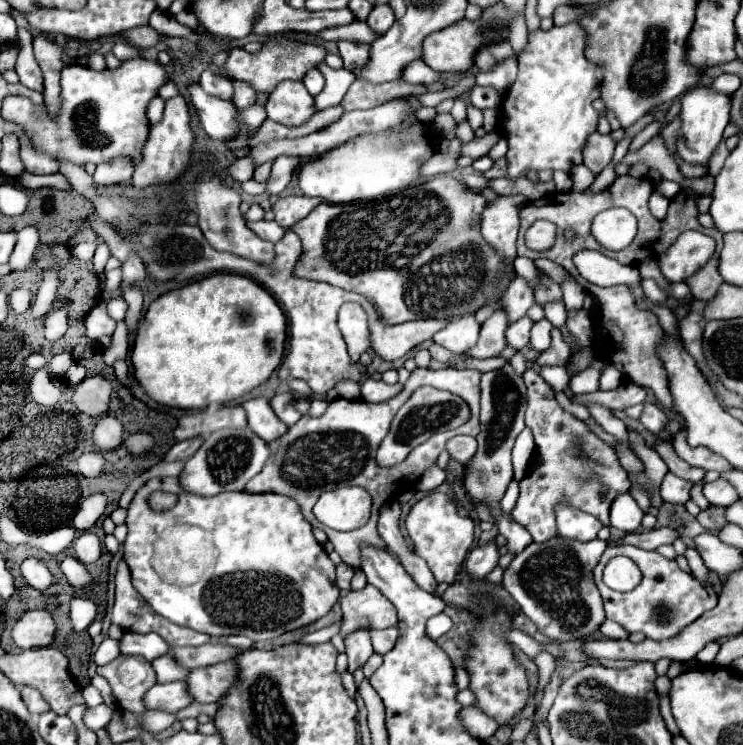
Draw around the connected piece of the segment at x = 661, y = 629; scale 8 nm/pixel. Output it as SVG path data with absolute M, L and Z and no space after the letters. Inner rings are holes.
M609 546L603 552L597 568L593 570L593 576L595 576L595 584L603 598L605 616L609 620L615 620L617 624L621 624L629 634L643 632L651 640L667 640L667 638L679 634L685 626L695 622L703 612L715 608L715 604L717 604L717 594L711 586L707 586L707 584L699 582L695 576L683 572L675 560L667 560L659 552L641 550L637 546ZM619 554L631 558L643 574L641 584L631 592L611 590L603 582L603 566L613 556L619 556ZM595 572L597 572L597 576L595 576Z

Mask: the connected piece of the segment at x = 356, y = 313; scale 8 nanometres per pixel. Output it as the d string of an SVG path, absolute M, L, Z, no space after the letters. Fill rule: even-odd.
M345 304L339 310L339 328L343 332L343 338L347 342L347 350L353 362L359 360L359 356L371 348L371 332L367 324L367 314L359 304Z

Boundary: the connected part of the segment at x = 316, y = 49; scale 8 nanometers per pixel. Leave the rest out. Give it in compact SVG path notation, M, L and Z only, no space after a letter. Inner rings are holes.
M271 40L263 46L261 52L249 54L243 48L231 48L227 56L227 74L233 80L249 82L257 92L273 92L273 88L283 80L303 80L303 74L309 68L315 68L319 62L325 60L327 50L317 44L301 44L291 40Z

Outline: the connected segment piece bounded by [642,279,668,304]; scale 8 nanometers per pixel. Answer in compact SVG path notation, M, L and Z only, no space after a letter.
M646 279L642 281L643 290L645 296L648 297L653 302L663 303L668 296L658 287L653 279Z

